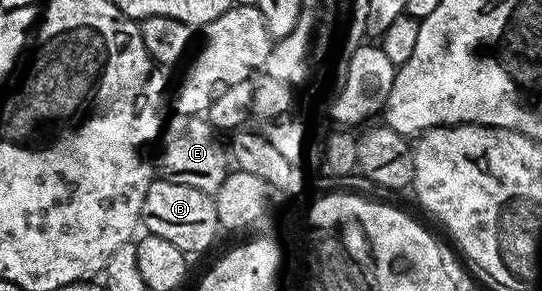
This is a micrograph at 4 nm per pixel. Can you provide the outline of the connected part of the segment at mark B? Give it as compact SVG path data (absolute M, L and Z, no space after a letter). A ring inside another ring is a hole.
M170 179L156 180L147 192L147 203L145 206L145 229L152 237L169 239L173 247L177 247L181 252L188 255L203 253L221 234L219 223L219 208L215 206L215 197L212 194L201 191L197 187L185 187L185 183L173 183Z

